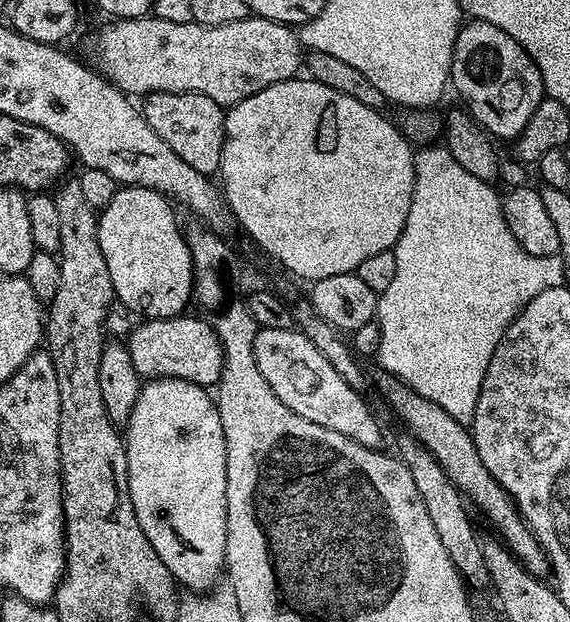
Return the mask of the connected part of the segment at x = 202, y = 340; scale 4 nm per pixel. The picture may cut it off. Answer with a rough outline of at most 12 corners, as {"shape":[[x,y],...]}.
{"shape":[[201,316],[146,319],[128,346],[139,377],[203,387],[222,343]]}

